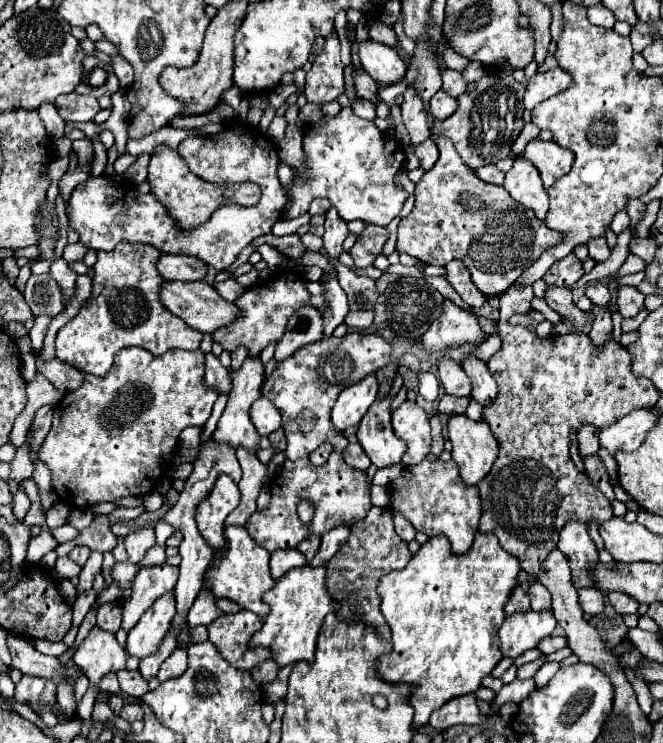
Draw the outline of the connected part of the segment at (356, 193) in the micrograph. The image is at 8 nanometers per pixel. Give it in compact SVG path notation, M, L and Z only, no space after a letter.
M343 107L335 117L325 115L321 121L309 123L303 133L303 151L307 169L301 175L293 175L293 187L287 191L291 207L281 213L281 219L295 219L307 213L309 205L317 197L327 197L341 219L361 219L367 225L389 225L407 199L407 191L393 179L405 165L405 151L394 139L381 135L373 121L357 117L351 107Z

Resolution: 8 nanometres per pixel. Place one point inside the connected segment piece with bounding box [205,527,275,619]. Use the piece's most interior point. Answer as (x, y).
(242, 574)

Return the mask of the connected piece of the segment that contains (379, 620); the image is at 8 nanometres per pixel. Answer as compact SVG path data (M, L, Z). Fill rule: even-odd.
M371 507L369 515L353 527L349 539L345 541L345 547L337 551L337 555L325 565L325 569L327 569L329 595L333 595L333 599L339 599L339 591L341 591L341 609L337 611L337 617L339 619L357 617L365 623L375 625L383 639L391 639L391 631L379 609L379 595L375 589L383 575L395 569L403 569L409 563L411 551L407 549L407 543L393 529L393 513L391 517L383 517L383 513L387 511L381 507ZM353 607L361 615L353 615Z

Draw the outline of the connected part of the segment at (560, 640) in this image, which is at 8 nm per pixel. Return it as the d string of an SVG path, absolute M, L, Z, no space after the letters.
M545 637L539 645L537 645L537 649L543 653L543 655L549 655L549 653L555 653L557 649L563 649L563 647L567 647L567 639L565 637Z

